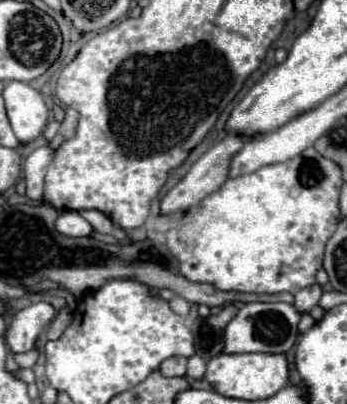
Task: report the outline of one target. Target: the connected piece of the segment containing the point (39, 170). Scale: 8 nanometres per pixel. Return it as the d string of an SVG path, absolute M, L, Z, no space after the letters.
M44 145L44 147L36 147L24 161L26 195L34 201L40 201L44 195L44 175L52 157L54 157L54 149Z

